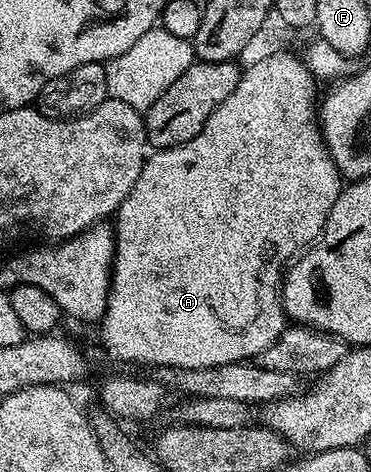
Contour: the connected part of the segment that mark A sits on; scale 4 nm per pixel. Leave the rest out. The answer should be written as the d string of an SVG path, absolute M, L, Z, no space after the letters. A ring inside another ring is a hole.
M277 52L274 56L265 56L262 60L257 60L248 69L242 71L239 78L239 86L235 86L235 90L231 90L231 95L223 102L219 102L219 106L211 114L211 118L207 118L207 122L203 122L203 130L199 130L199 134L195 134L193 140L189 140L185 144L180 144L174 148L163 148L154 151L152 155L146 159L143 170L139 170L139 178L135 178L135 186L131 186L131 194L127 194L127 198L123 198L123 202L119 205L115 213L115 254L113 255L113 277L111 278L111 286L109 287L109 297L107 298L107 310L101 315L99 327L101 327L101 340L105 343L105 348L117 360L122 360L125 364L150 364L154 370L162 368L182 368L183 370L199 370L200 368L214 368L215 366L227 366L228 364L239 364L242 362L252 361L263 350L267 350L267 346L271 346L277 341L286 330L287 317L285 315L285 307L281 305L281 282L283 273L286 271L287 265L302 250L308 249L325 231L325 223L331 214L331 206L335 206L335 202L339 198L343 187L343 177L338 172L337 167L333 164L333 159L329 156L329 151L325 145L325 139L321 137L321 129L319 127L319 88L317 92L318 81L315 79L314 73L311 71L310 65L306 64L304 59L292 56L289 52Z

